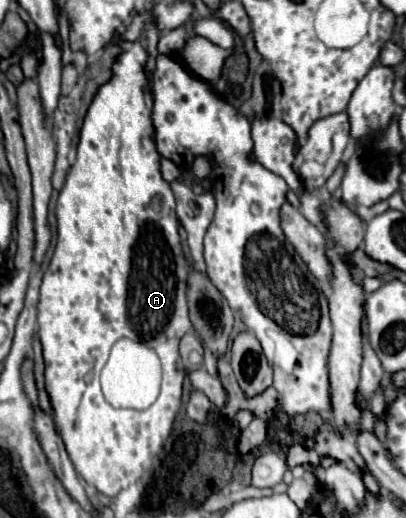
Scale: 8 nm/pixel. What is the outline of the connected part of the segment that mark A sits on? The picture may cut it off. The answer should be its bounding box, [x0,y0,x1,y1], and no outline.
[38,42,192,496]

